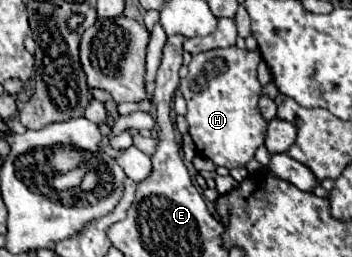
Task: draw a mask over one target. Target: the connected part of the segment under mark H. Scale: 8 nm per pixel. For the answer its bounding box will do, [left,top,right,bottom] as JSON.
[179,49,267,169]

